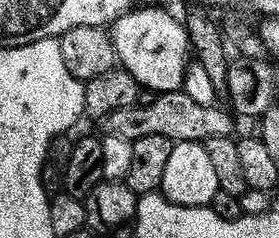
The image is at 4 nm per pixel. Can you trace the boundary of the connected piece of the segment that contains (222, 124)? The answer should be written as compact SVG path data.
M182 90L161 92L151 99L155 100L149 101L148 104L138 102L128 108L114 109L102 119L101 127L104 128L102 131L129 141L145 138L148 134L161 134L172 142L177 140L206 142L209 138L221 138L234 133L236 117L226 107L223 109L215 104L202 105L189 98Z

